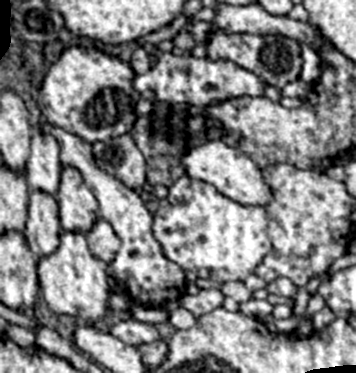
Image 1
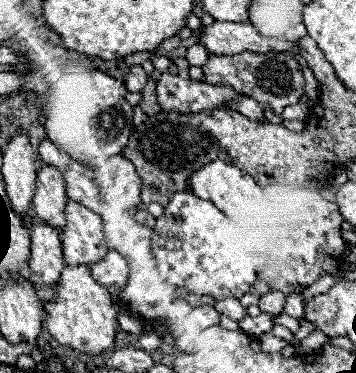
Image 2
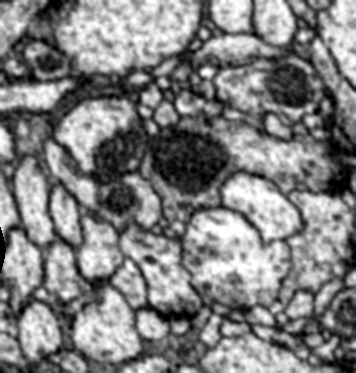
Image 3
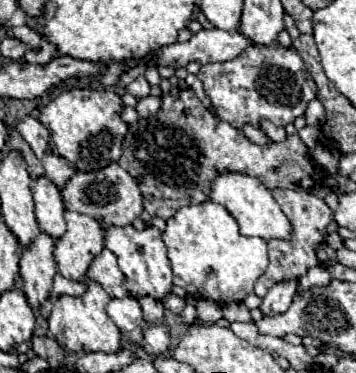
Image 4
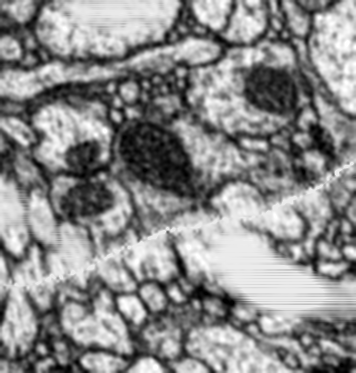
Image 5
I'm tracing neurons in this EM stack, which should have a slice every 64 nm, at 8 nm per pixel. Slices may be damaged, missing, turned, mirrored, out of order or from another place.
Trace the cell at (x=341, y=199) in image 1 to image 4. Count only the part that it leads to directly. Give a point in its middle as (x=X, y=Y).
(x=290, y=260)

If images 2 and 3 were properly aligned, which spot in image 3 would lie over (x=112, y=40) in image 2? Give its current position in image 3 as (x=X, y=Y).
(x=125, y=57)

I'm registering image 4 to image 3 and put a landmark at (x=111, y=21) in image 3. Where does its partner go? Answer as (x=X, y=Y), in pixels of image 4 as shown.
(x=105, y=9)

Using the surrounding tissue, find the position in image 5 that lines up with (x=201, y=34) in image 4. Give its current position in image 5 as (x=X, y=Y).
(x=193, y=37)

